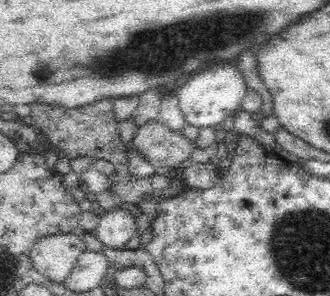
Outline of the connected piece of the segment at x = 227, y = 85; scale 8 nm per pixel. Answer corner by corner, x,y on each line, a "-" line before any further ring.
231,61
227,64
213,64
189,75
187,79
177,85
175,94
186,124
200,129
221,124
232,110
240,108
241,100
245,98
248,89
236,62

